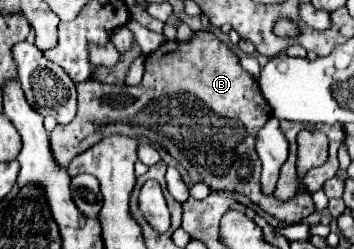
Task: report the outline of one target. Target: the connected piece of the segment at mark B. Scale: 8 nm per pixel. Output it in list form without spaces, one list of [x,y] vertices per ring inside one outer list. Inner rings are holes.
[[[209,30],[193,32],[193,38],[189,42],[175,42],[175,40],[163,42],[159,50],[147,56],[145,76],[139,86],[103,84],[99,80],[87,78],[77,84],[77,94],[79,94],[77,116],[67,126],[57,126],[49,136],[51,150],[57,156],[59,166],[69,166],[69,162],[77,154],[85,152],[93,144],[113,134],[123,134],[135,140],[143,138],[163,146],[189,172],[191,182],[203,182],[215,192],[245,194],[251,202],[255,202],[267,214],[275,216],[285,224],[297,224],[315,212],[311,192],[303,184],[299,186],[297,194],[287,202],[273,198],[273,194],[263,194],[261,160],[255,152],[255,136],[271,118],[271,108],[265,102],[261,90],[257,88],[257,80],[241,68],[239,58]]]

